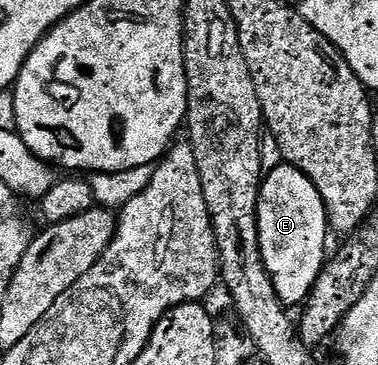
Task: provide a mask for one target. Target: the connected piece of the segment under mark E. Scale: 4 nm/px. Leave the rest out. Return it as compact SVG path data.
M282 162L262 179L257 223L260 252L276 294L287 308L302 305L327 261L327 232L331 227L322 194L301 169Z

